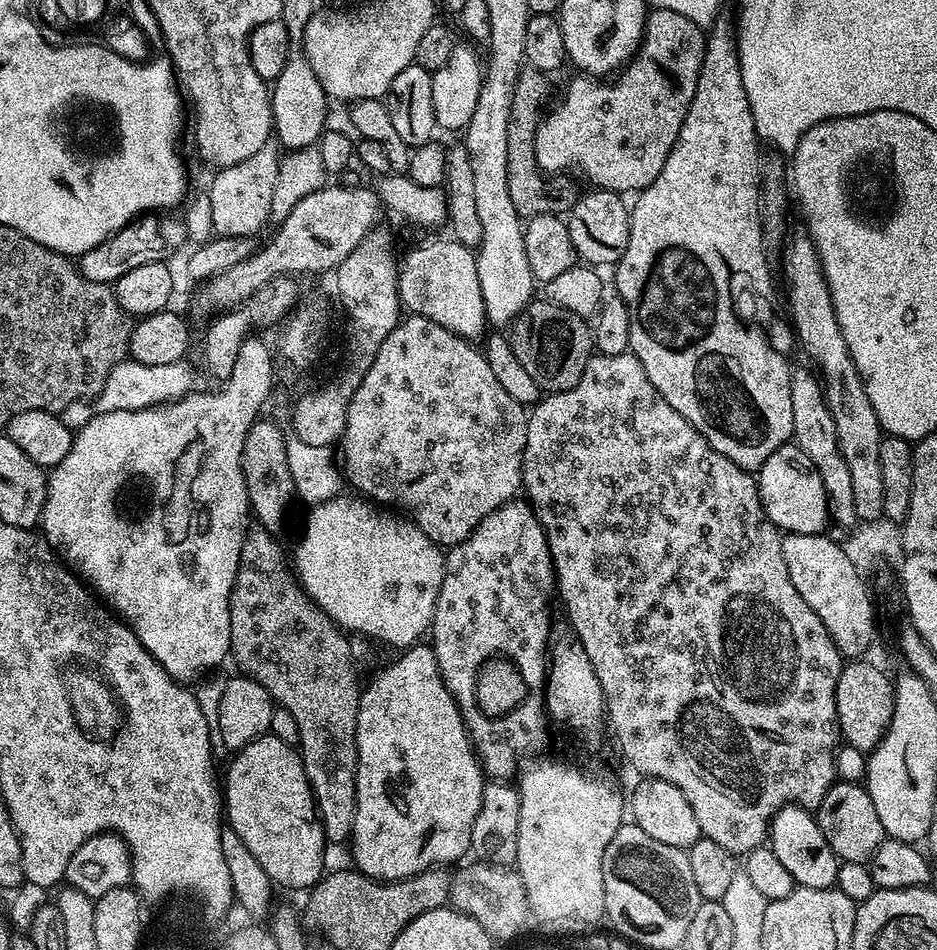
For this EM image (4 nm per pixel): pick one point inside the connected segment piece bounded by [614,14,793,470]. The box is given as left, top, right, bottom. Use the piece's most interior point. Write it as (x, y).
(694, 277)

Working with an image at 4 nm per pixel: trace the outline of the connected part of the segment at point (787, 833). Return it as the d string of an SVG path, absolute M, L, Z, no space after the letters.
M788 804L776 811L772 826L768 829L767 843L772 852L778 854L782 866L790 870L797 885L802 888L830 888L835 885L836 875L841 861L836 859L834 850L830 850L830 842L826 842L826 834L822 834L820 824L815 815L799 804Z

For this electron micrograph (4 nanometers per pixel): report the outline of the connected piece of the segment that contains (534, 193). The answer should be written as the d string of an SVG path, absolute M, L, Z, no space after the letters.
M524 70L521 71L518 82L514 86L510 124L506 130L506 162L510 178L510 202L514 202L514 210L518 210L522 218L556 214L561 211L559 209L560 188L556 184L547 184L544 181L547 179L536 164L536 151L534 150L536 125L542 119L544 99L548 96L548 80L549 77L545 73Z

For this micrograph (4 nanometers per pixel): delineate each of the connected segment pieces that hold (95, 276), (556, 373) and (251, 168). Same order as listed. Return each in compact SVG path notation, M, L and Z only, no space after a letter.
M145 214L118 230L106 242L94 246L94 250L86 250L78 267L90 282L102 282L115 285L122 274L130 274L130 270L138 270L138 266L146 266L146 262L164 262L180 247L185 247L185 227L183 219L176 214Z
M544 298L533 299L512 321L510 343L514 354L545 393L570 390L582 378L582 370L586 370L586 362L594 354L593 333L584 324L585 317L570 314L570 310L562 310L562 306Z
M270 139L253 156L234 166L219 169L210 186L206 205L211 210L214 232L224 238L251 237L271 217L271 202L279 176L282 150L279 141Z

